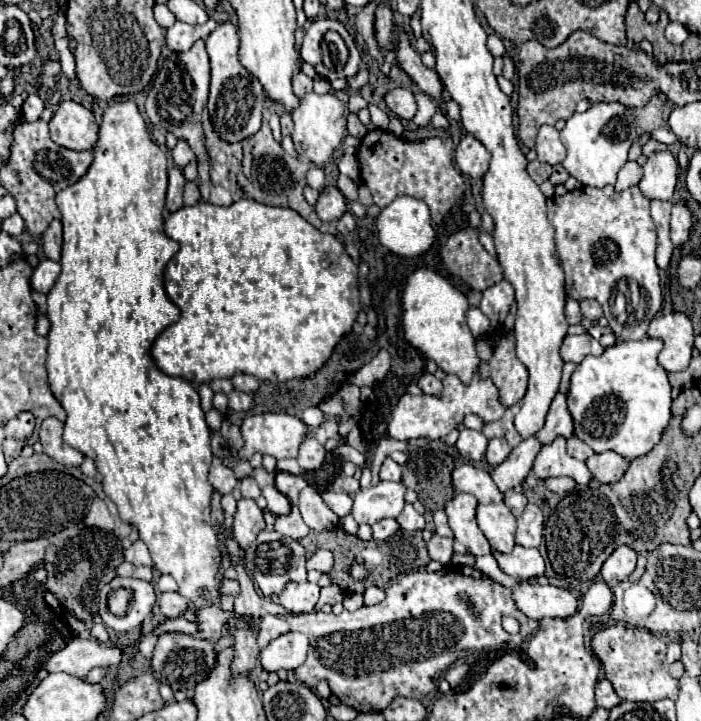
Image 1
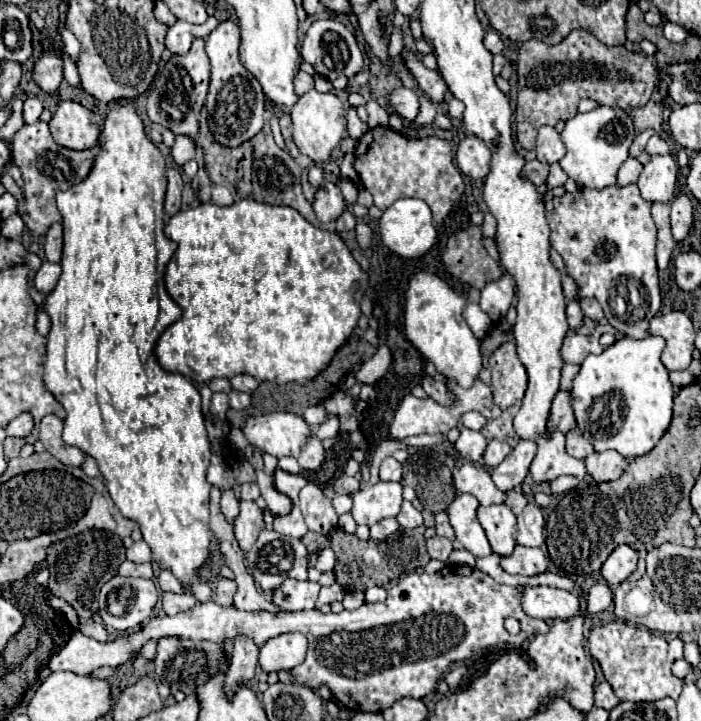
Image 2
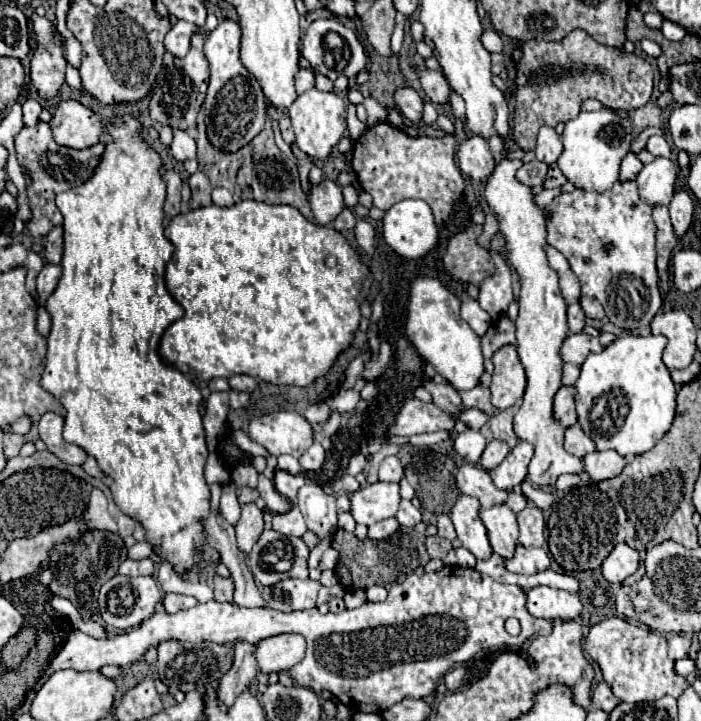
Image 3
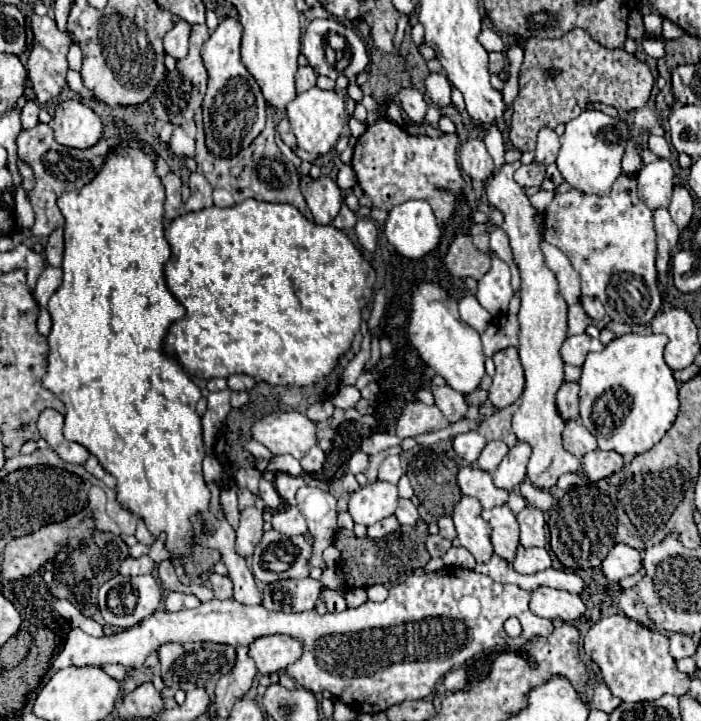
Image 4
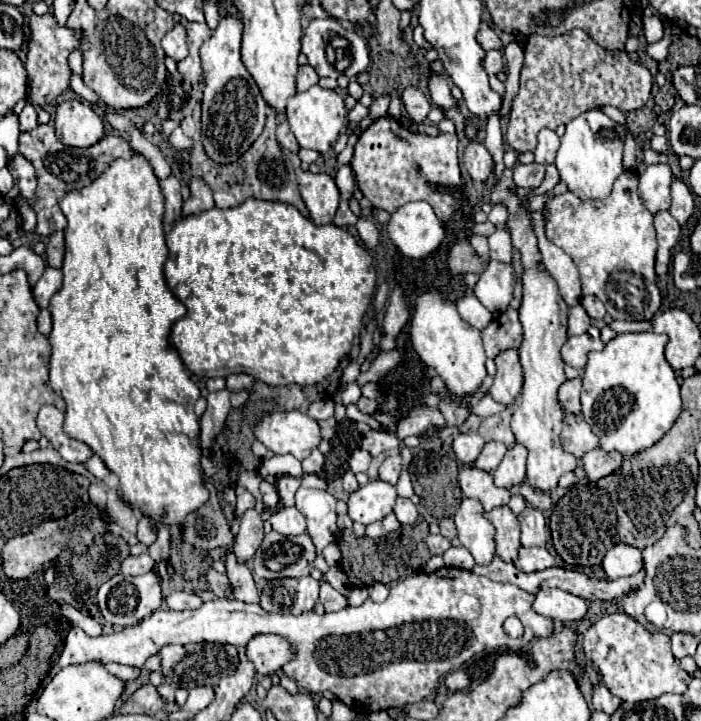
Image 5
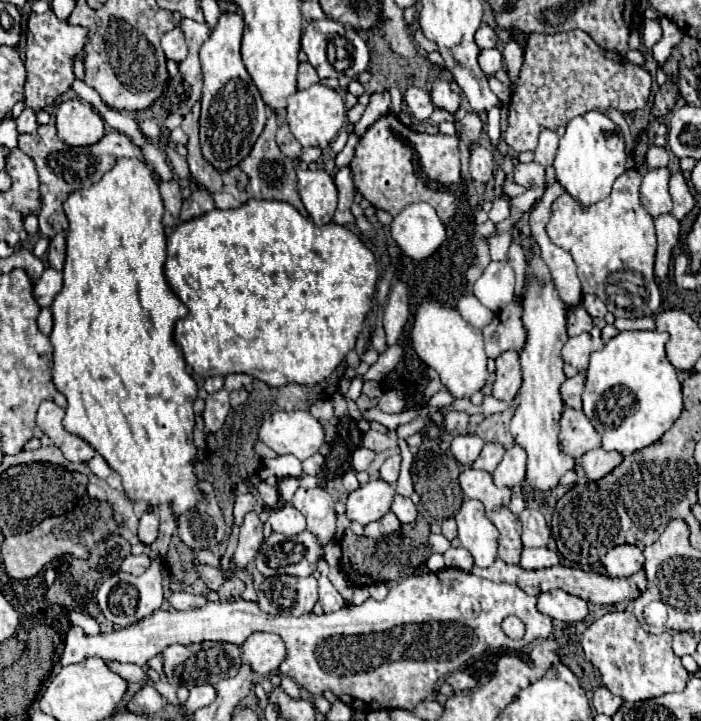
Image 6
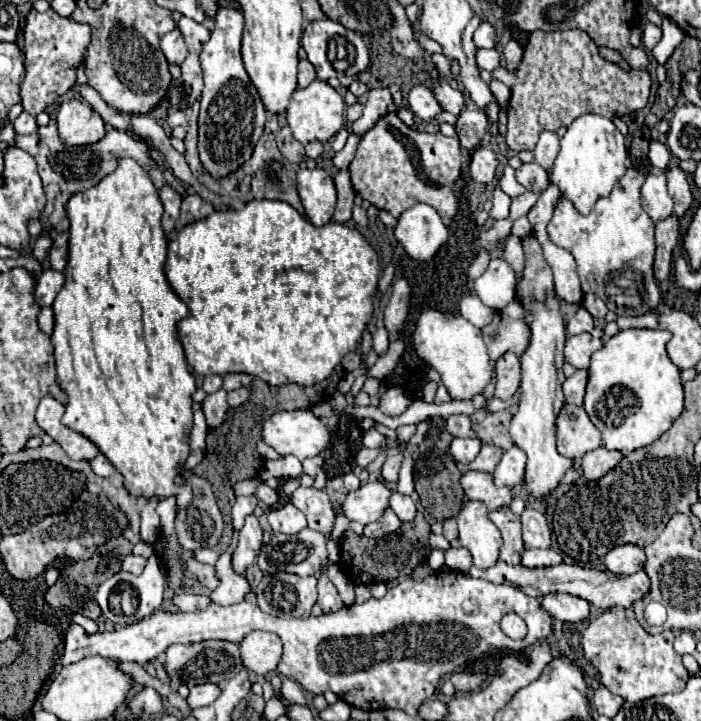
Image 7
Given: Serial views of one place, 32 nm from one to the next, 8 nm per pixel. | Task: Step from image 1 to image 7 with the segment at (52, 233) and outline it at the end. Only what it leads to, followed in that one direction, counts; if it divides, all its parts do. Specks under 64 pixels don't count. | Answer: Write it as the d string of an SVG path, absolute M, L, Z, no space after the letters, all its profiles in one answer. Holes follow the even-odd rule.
M66 232L60 234L60 236L56 236L56 240L54 240L52 248L50 248L48 258L50 258L50 266L54 270L64 272L66 262L68 262L68 234Z

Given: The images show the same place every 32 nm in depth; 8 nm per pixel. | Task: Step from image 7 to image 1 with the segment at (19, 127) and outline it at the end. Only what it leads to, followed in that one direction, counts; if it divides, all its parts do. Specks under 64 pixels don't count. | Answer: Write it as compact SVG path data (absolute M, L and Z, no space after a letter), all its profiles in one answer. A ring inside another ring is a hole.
M30 94L22 106L22 116L26 122L36 122L44 110L44 102L38 94Z

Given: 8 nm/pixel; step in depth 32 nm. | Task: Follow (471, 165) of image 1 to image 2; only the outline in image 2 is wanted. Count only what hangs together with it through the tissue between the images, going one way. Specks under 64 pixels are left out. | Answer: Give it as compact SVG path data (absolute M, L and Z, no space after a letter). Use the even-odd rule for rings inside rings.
M466 136L458 144L456 160L458 160L458 168L474 180L486 178L492 168L492 152L478 136Z

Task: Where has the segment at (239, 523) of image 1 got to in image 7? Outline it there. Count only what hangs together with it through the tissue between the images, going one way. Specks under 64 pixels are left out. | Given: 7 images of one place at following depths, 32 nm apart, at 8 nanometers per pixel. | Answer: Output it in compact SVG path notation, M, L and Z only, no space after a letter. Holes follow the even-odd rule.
M252 514L246 518L240 530L238 546L232 554L232 570L236 574L244 574L254 564L260 548L262 548L262 528L260 528L258 518Z

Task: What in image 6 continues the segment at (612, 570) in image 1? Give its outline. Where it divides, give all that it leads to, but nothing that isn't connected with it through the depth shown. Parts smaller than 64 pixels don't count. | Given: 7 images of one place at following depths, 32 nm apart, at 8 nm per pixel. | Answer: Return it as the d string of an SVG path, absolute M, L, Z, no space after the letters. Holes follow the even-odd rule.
M622 544L608 550L604 556L604 566L610 576L632 576L644 566L644 554L638 546Z

